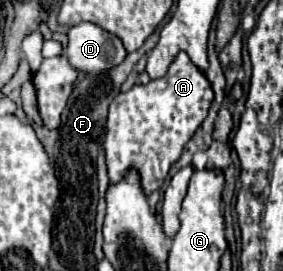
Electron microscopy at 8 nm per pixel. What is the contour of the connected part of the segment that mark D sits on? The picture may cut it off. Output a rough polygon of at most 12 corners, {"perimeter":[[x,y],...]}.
{"perimeter":[[90,21],[70,27],[66,57],[100,73],[128,55],[118,35]]}

